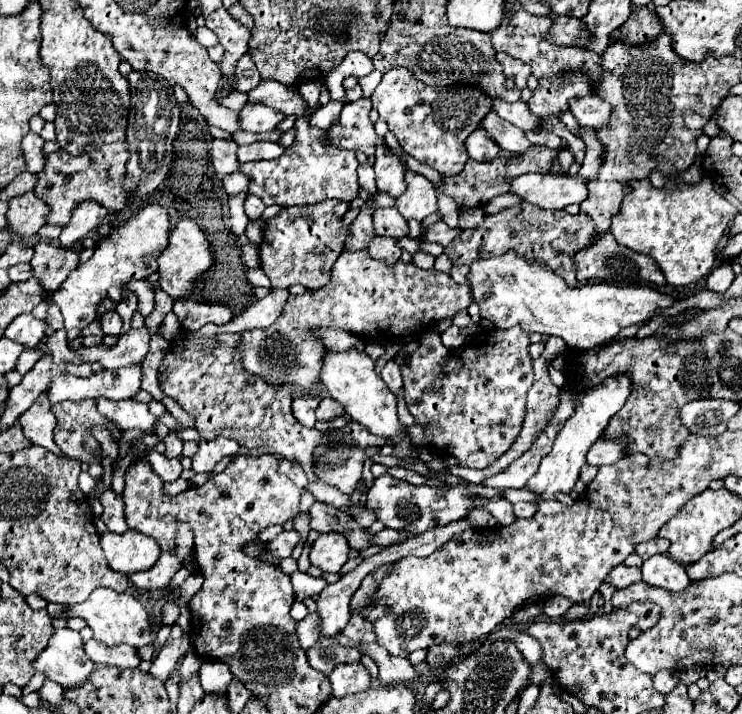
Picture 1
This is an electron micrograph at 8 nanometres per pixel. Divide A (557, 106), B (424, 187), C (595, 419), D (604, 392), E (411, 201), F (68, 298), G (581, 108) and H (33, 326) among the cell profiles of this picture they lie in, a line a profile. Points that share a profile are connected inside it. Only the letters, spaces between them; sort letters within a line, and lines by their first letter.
A
B E
C D
F
G
H

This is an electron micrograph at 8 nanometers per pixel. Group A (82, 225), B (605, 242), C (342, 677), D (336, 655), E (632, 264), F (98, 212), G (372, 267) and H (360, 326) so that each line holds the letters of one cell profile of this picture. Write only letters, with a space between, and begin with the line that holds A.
A F
B E
C
D
G H

